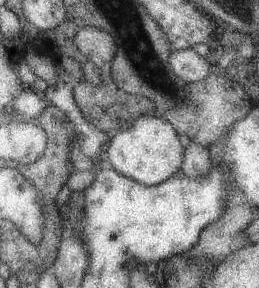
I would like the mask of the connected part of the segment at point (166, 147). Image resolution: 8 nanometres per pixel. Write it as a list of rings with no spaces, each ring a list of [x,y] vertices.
[[[142,115],[133,121],[131,127],[118,129],[110,137],[105,149],[108,157],[106,165],[141,185],[152,186],[170,178],[180,169],[184,143],[170,123],[157,116]]]

